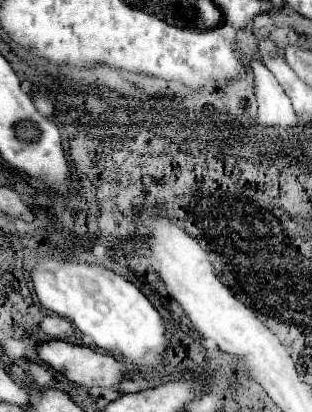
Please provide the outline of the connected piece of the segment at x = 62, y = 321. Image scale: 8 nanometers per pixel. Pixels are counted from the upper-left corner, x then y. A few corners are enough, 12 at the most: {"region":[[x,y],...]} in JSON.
{"region":[[44,316],[40,330],[56,340],[68,340],[74,334],[70,320]]}

